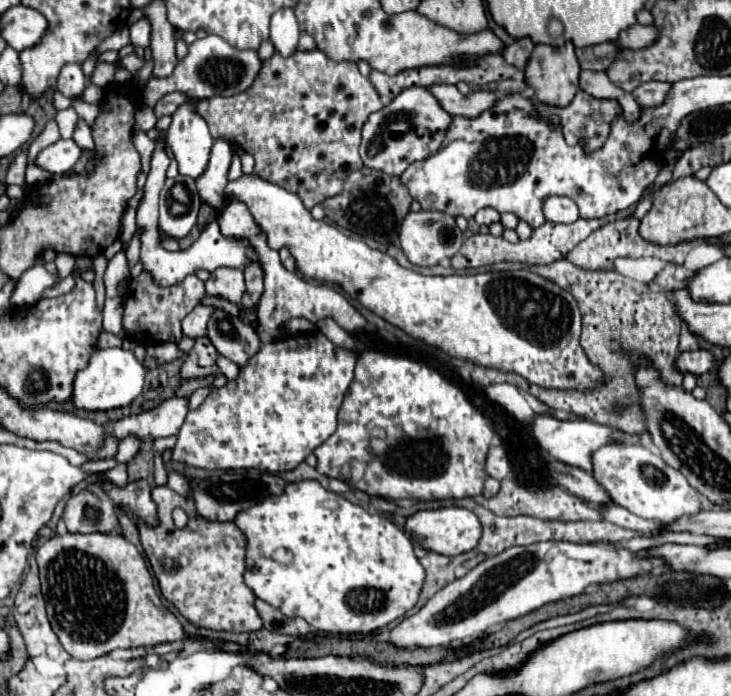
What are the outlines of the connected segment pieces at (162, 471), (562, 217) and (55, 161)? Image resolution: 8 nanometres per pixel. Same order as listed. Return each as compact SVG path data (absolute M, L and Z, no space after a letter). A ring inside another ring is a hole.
M160 453L154 455L154 479L156 486L165 486L167 483L168 471Z
M552 196L544 204L544 216L550 222L572 224L574 220L580 218L580 212L578 212L578 206L574 204L574 200L570 200L566 196Z
M58 140L56 144L50 144L48 148L44 148L36 156L34 164L52 174L60 174L70 170L80 158L80 154L82 154L82 148L76 146L74 140Z

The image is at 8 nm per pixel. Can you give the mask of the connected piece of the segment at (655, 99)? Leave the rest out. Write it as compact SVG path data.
M646 82L634 88L632 96L640 106L658 106L664 102L664 96L668 92L670 84L666 82Z

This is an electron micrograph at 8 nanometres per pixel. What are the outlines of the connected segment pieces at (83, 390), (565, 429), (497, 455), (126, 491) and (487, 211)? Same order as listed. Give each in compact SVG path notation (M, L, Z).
M98 348L90 356L88 366L76 372L72 402L80 410L110 410L128 406L142 392L144 376L146 372L134 352L124 348Z
M536 414L530 422L532 426L532 434L540 446L542 452L546 452L548 456L564 462L564 464L570 464L570 466L578 466L586 472L592 470L592 464L590 464L590 454L594 450L598 450L600 446L612 442L610 438L610 428L604 428L604 426L598 426L594 422L588 422L588 420L558 420L550 414Z
M492 444L488 458L486 458L486 472L496 480L504 480L506 474L510 472L510 468L512 466L510 466L510 460L506 456L506 450L498 444Z
M146 480L128 484L126 488L108 488L108 496L116 506L122 506L126 512L146 520L150 526L156 524L156 504L150 498L150 486Z
M484 208L474 216L474 220L476 220L476 224L492 224L492 222L500 220L500 214L492 208Z

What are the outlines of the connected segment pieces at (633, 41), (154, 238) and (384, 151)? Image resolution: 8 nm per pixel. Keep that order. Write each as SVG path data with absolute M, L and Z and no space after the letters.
M634 24L634 26L626 28L626 30L620 34L618 44L620 44L622 48L634 48L634 50L636 50L636 48L644 48L644 46L654 44L654 40L658 40L658 28Z
M158 142L158 148L154 150L152 154L152 162L150 162L150 174L148 174L148 180L146 180L146 186L144 186L144 198L142 198L142 204L138 208L138 214L136 214L136 222L140 228L144 228L144 234L142 234L142 254L140 254L140 260L144 264L144 270L148 270L152 274L152 278L162 284L162 286L170 286L170 284L176 284L180 282L186 274L194 274L198 268L202 270L216 270L220 266L230 266L230 268L244 268L250 260L254 260L254 256L250 254L250 248L248 248L248 242L244 240L234 240L234 238L224 238L220 234L220 228L218 228L218 222L212 222L208 224L208 228L200 234L200 238L188 248L188 250L178 250L178 252L168 252L160 246L160 234L158 234L158 194L162 190L162 184L166 180L166 170L168 170L168 164L170 164L170 158L168 154L164 152L164 142Z
M406 88L388 106L372 112L362 126L360 156L364 166L382 170L390 176L400 176L412 162L434 154L452 122L452 116L440 108L436 98L426 88Z

